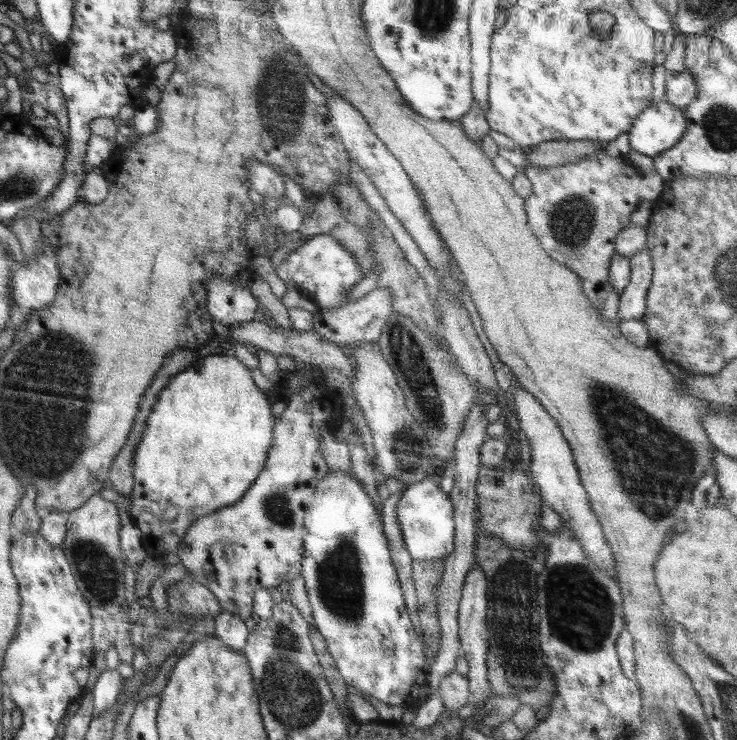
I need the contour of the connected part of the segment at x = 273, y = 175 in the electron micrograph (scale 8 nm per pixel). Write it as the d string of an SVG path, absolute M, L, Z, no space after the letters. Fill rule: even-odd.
M250 160L247 163L248 181L250 188L258 194L266 196L268 201L285 198L283 175L277 173L270 165L258 160Z

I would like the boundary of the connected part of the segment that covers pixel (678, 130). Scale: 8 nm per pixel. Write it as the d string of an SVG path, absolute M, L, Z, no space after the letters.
M666 95L652 101L635 119L628 131L631 148L648 157L656 157L672 148L687 128L684 110L672 105Z

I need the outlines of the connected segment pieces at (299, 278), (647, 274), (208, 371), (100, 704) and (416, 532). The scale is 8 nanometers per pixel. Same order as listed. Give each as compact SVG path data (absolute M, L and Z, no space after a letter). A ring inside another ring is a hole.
M328 233L306 238L304 245L288 252L278 269L280 276L284 274L288 276L291 287L304 291L316 302L320 310L336 309L336 307L348 304L345 302L345 294L362 280L362 270L360 270L356 258Z
M648 246L630 257L630 270L630 280L619 296L618 316L621 321L642 319L646 314L647 293L653 273Z
M233 353L210 355L204 358L203 363L197 363L188 367L184 371L173 375L170 378L170 384L166 385L164 390L158 394L156 406L154 410L148 414L148 424L146 424L142 438L140 438L136 450L134 450L134 458L132 458L132 478L133 489L131 492L132 506L130 506L129 516L134 520L134 524L138 527L143 534L143 542L148 556L160 557L164 554L165 550L176 553L178 544L183 542L186 530L192 526L194 520L202 518L224 506L230 506L238 502L250 484L258 478L258 474L262 472L264 463L268 458L268 450L272 446L273 426L275 422L272 407L269 401L269 393L262 391L252 380L250 369L246 367L240 360L236 359Z
M106 670L98 678L92 688L93 718L102 716L104 712L110 711L116 704L122 690L122 676L115 670Z
M426 477L416 484L408 485L398 502L398 523L402 527L405 547L413 560L430 562L447 558L454 552L453 504L451 498L442 490L440 484Z

